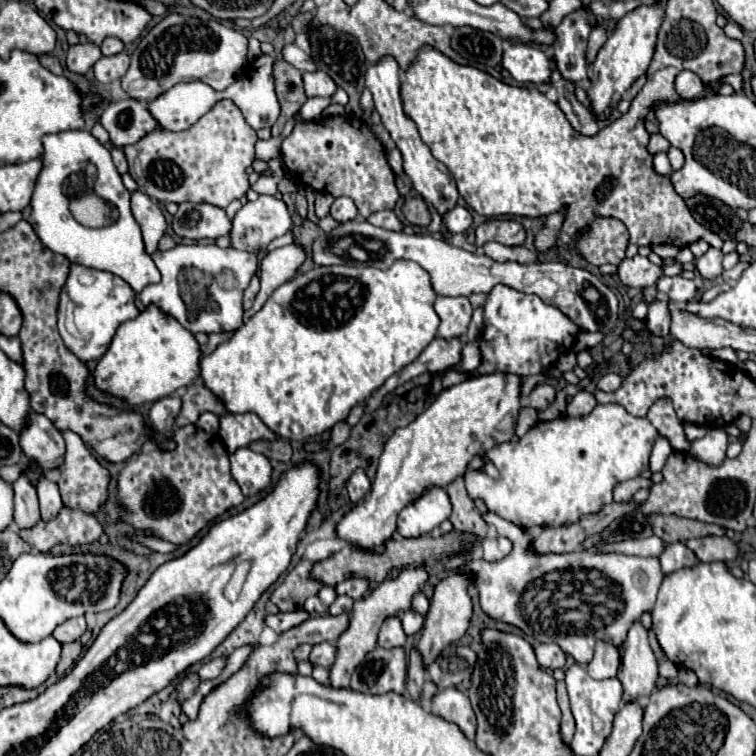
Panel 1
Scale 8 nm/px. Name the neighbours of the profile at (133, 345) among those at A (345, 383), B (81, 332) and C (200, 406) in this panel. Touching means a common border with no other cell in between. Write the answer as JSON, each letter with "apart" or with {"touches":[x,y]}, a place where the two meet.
{"A":{"touches":[199,366]},"B":{"touches":[115,334]},"C":{"touches":[191,384]}}

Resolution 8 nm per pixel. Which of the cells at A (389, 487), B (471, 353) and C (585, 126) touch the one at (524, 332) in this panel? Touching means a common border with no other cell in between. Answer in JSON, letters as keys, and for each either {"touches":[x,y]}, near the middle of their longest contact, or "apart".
{"A":{"touches":[497,371]},"B":{"touches":[481,356]},"C":"apart"}

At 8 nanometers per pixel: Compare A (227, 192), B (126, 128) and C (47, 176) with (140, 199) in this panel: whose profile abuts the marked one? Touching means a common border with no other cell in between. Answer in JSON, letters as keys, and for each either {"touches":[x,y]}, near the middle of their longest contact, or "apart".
{"A":{"touches":[148,195]},"B":"apart","C":{"touches":[139,226]}}

